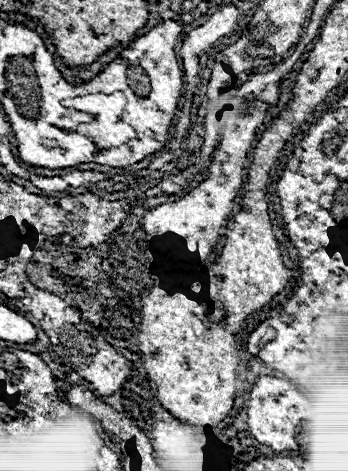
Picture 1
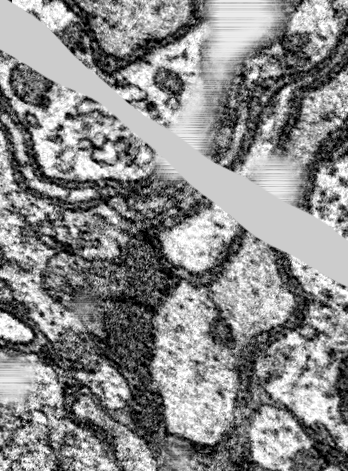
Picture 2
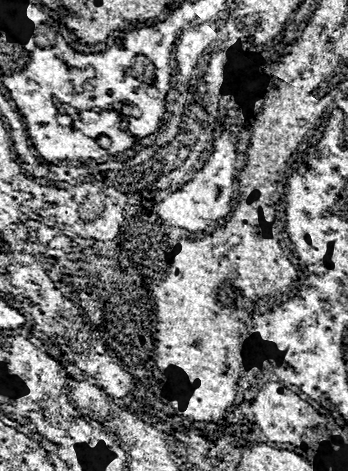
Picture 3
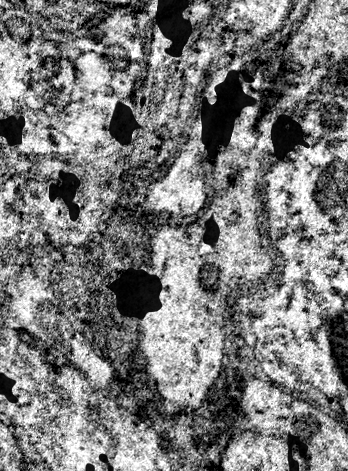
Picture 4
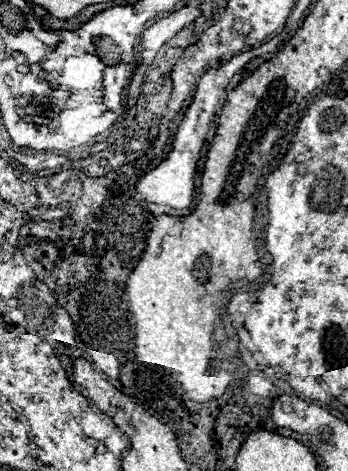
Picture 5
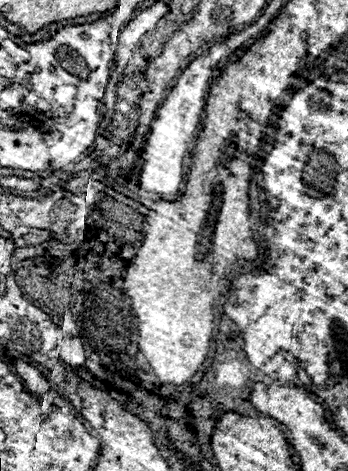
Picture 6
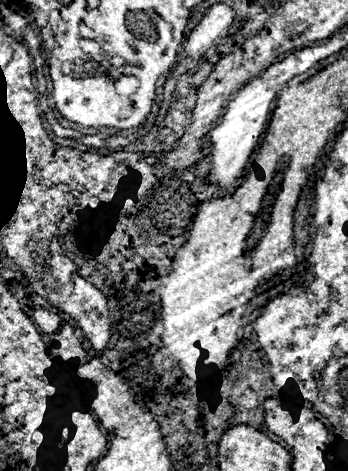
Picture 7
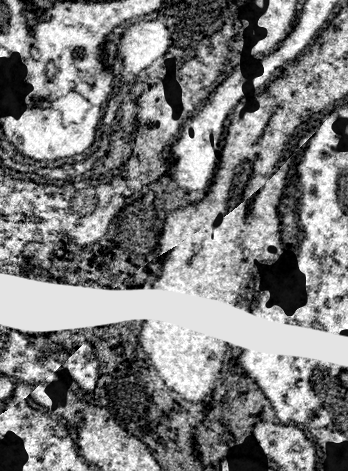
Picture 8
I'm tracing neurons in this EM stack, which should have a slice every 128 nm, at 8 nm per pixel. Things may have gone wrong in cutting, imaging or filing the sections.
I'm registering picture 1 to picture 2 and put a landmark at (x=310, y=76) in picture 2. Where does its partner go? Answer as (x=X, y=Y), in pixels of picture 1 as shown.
(x=274, y=65)

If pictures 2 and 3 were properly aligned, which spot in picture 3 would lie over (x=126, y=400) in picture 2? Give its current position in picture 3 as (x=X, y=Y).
(x=129, y=389)

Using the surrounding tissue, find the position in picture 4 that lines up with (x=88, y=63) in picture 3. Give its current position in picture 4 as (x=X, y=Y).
(x=66, y=57)

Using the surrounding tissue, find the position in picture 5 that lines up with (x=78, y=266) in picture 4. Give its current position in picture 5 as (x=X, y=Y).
(x=71, y=264)

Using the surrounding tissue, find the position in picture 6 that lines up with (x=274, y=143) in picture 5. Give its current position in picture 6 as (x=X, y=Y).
(x=263, y=130)

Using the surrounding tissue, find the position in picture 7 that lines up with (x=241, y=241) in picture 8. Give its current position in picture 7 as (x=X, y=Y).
(x=254, y=242)

